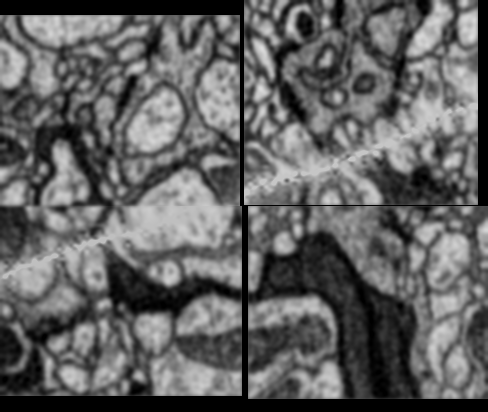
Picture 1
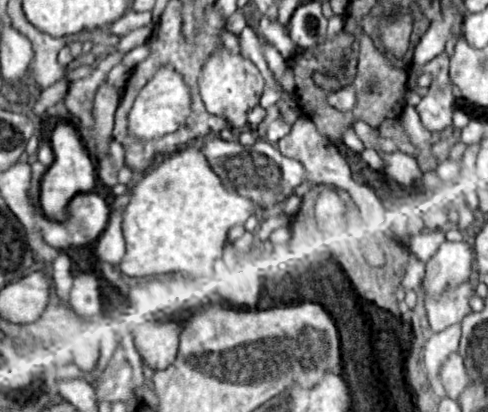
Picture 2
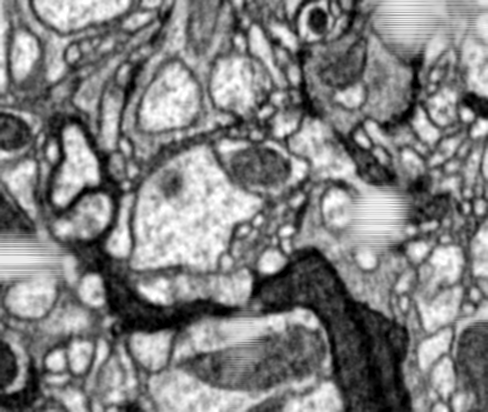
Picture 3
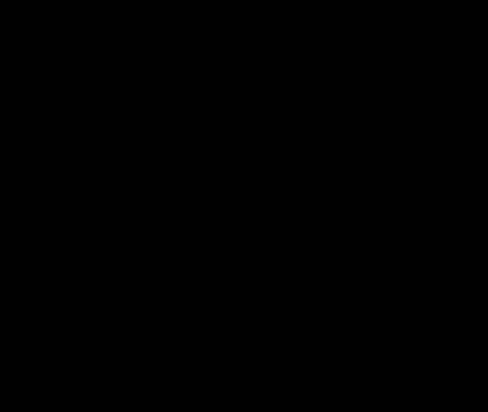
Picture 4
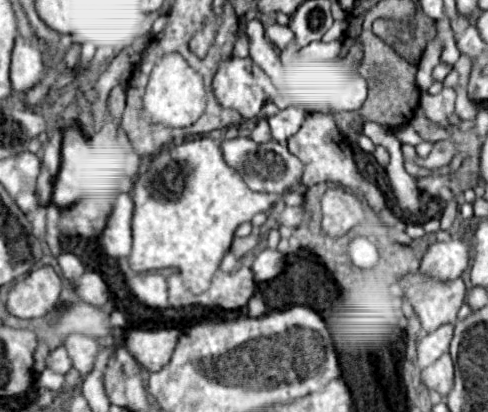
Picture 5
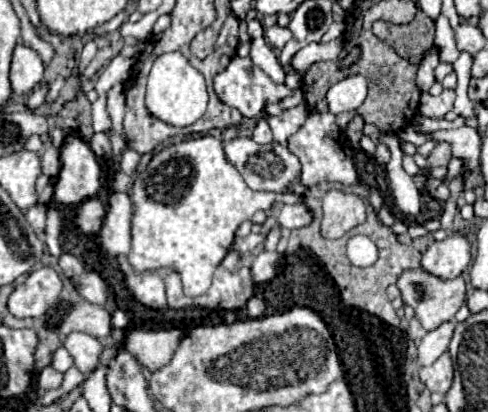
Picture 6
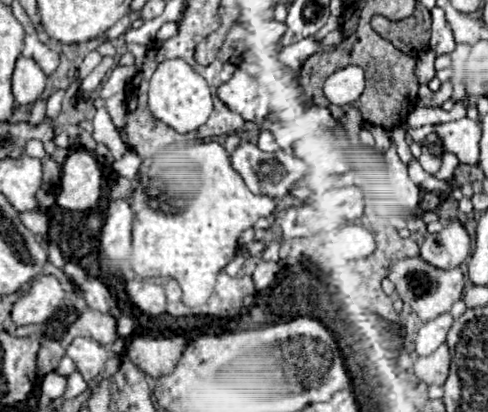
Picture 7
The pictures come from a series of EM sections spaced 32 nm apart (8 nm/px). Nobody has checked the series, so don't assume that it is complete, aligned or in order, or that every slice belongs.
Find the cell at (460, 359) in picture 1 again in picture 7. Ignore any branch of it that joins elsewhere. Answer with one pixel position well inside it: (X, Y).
(434, 370)

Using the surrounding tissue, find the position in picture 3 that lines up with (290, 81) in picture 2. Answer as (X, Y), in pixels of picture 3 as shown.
(298, 78)

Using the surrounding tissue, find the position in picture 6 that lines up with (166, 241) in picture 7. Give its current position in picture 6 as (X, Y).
(164, 234)

